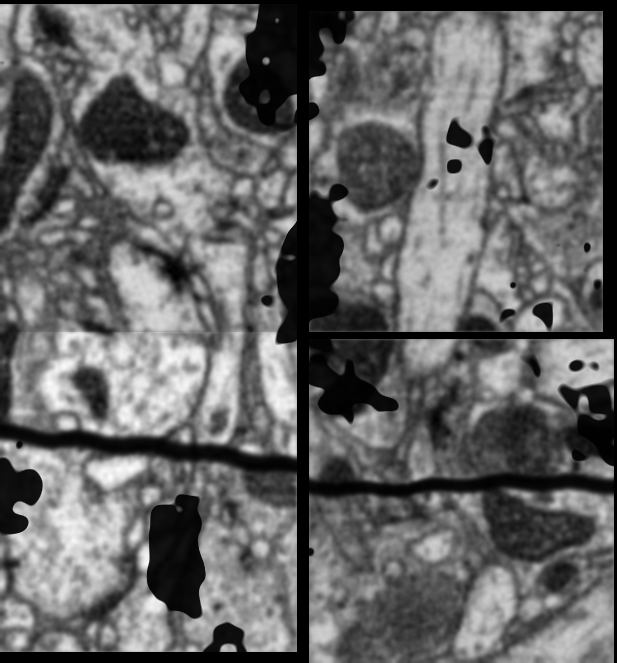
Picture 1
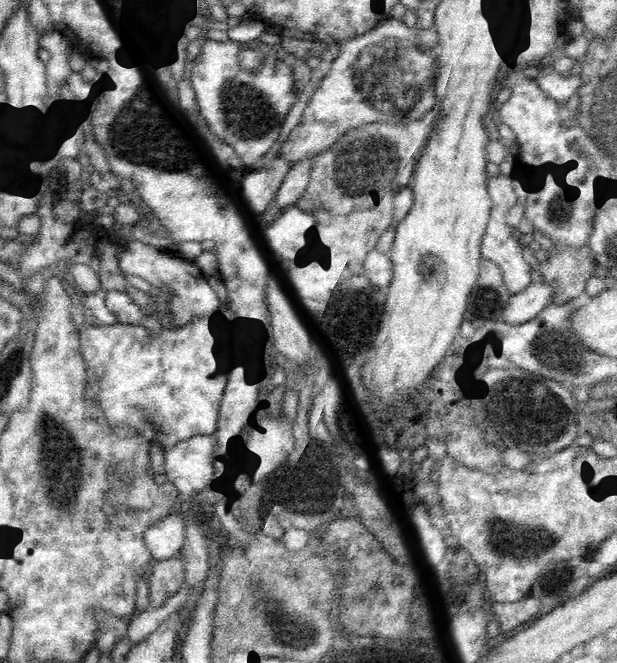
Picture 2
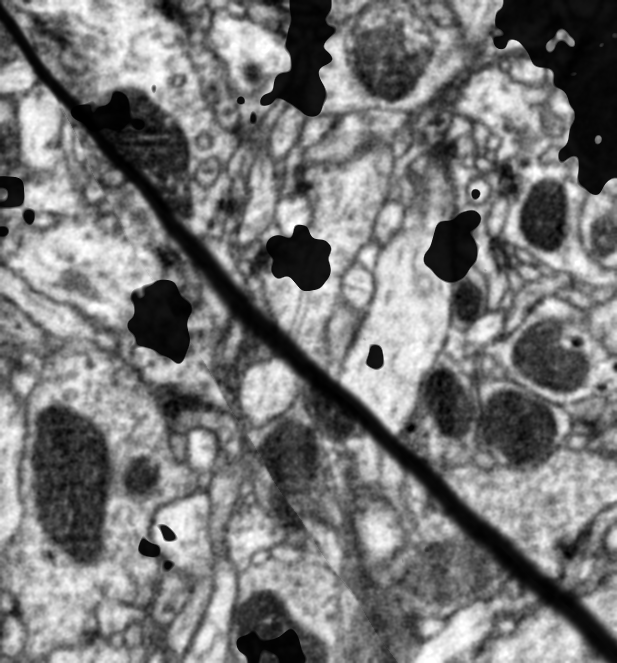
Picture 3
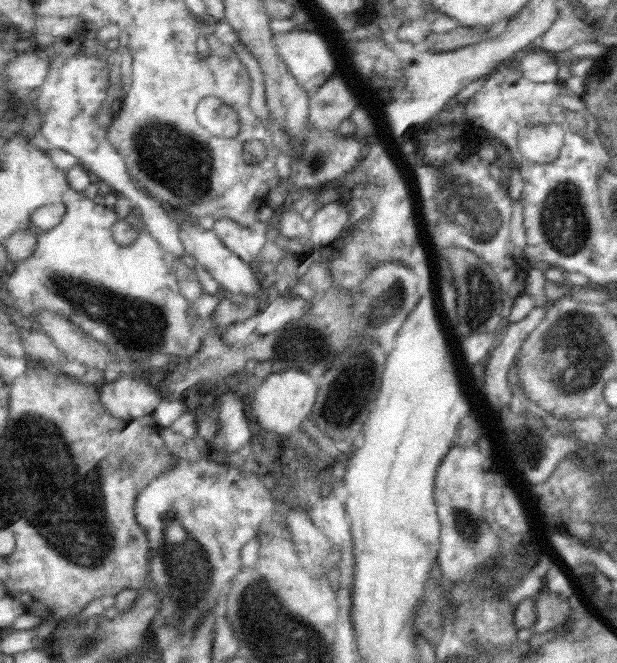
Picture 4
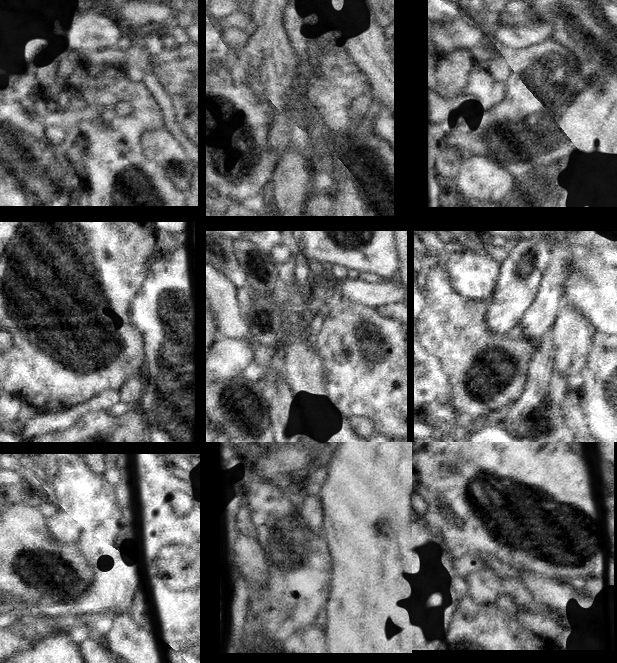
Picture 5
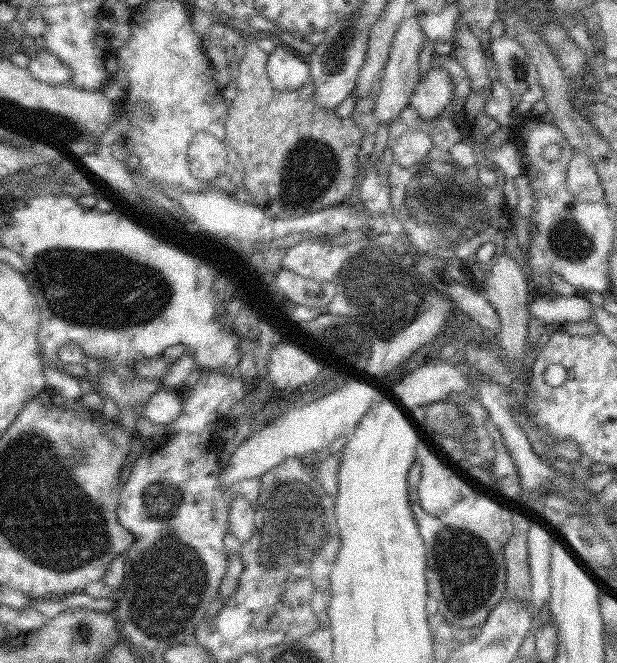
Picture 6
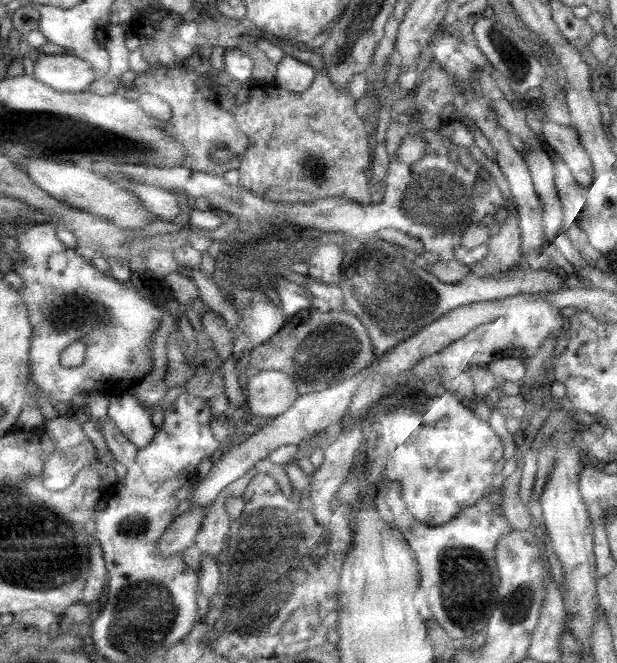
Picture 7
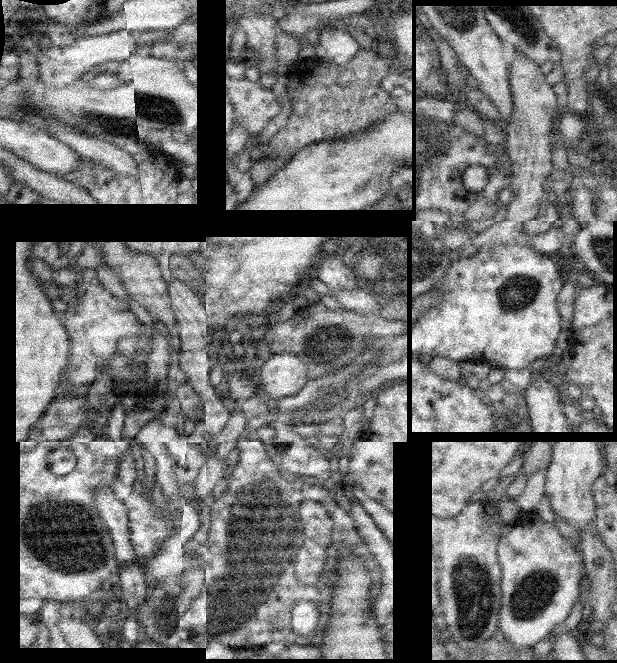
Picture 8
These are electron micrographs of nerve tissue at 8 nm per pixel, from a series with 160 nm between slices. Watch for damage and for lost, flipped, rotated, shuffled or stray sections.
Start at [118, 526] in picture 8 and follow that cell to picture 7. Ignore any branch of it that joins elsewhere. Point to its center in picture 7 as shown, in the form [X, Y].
[95, 590]

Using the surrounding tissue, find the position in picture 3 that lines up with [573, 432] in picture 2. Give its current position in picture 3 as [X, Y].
[554, 438]

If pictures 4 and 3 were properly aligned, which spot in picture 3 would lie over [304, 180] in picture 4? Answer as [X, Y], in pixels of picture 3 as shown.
[270, 179]

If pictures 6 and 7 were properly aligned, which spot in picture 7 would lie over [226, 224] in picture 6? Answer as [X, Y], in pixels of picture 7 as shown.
[237, 205]

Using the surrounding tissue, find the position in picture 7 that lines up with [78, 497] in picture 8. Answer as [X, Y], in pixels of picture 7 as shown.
[47, 512]

